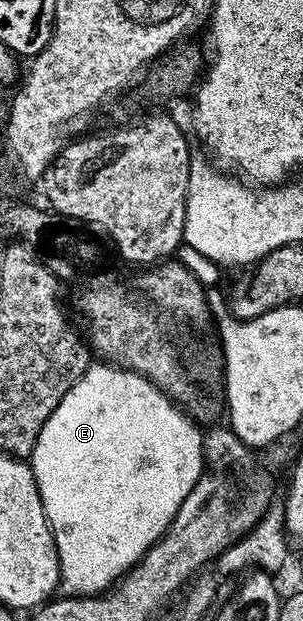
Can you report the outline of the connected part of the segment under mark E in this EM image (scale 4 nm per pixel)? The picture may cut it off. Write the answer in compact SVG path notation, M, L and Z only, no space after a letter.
M107 366L97 367L95 374L94 370L84 374L72 386L61 400L61 404L57 404L57 408L49 416L49 420L45 420L35 441L35 447L29 455L29 465L35 474L35 482L39 485L39 495L43 501L47 518L51 522L51 531L55 533L55 547L59 550L61 590L67 596L98 596L110 591L113 584L118 583L127 571L143 557L144 553L163 537L163 533L171 527L171 521L177 516L181 504L185 504L185 496L189 496L189 492L193 492L193 488L205 474L205 470L203 470L203 466L205 467L203 434L194 426L196 423L190 417L187 419L178 410L180 407L168 395L164 394L158 386L154 386L152 382L147 381L146 378L142 378L140 374L128 372L123 368Z

